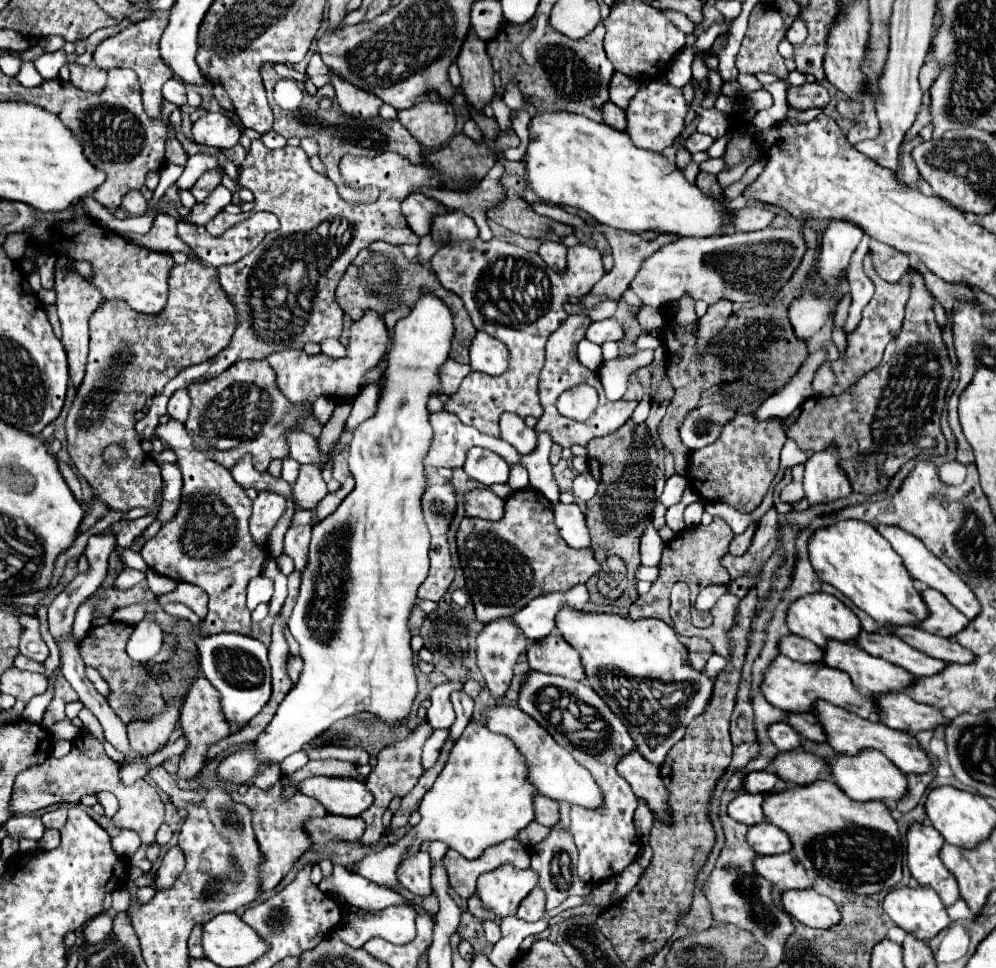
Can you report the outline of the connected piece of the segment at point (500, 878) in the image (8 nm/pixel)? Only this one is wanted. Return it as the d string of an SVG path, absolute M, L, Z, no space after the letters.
M503 865L503 869L495 869L479 877L477 897L481 905L495 913L497 921L501 921L509 915L515 915L517 907L535 885L537 877L531 873L531 869L517 871L511 869L511 865Z

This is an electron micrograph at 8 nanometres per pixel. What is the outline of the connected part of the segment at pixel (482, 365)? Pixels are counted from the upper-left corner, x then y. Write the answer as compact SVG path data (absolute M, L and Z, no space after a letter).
M477 333L475 339L471 341L469 357L471 357L473 371L481 371L487 375L499 375L507 369L509 351L505 343L501 343L499 339L487 333Z

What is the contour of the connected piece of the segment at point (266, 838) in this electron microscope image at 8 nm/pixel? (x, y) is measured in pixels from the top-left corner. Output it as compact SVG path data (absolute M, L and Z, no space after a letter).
M279 779L271 789L257 789L249 787L243 795L235 789L231 797L237 803L249 805L253 813L253 829L261 847L261 853L265 855L265 863L261 865L261 891L275 889L281 879L291 871L291 867L301 859L303 853L313 849L313 843L305 831L305 821L313 817L325 817L327 809L313 797L307 797L303 793L295 793L289 799L283 799L283 781Z

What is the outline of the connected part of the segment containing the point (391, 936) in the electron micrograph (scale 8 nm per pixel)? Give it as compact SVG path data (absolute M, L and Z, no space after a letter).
M343 903L343 917L337 925L337 935L345 945L353 949L361 949L373 937L385 939L393 945L405 945L407 941L411 941L411 937L415 937L415 917L417 911L409 905L393 905L383 911L363 911L359 907L351 907Z

